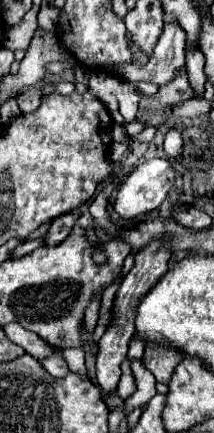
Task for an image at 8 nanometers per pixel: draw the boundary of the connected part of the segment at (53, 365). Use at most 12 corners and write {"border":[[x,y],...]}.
{"border":[[62,347],[40,363],[54,379],[68,375]]}

